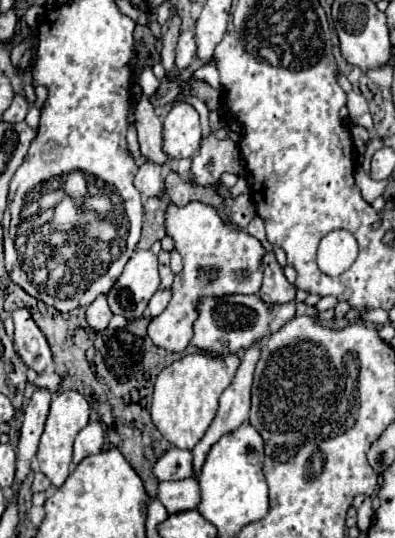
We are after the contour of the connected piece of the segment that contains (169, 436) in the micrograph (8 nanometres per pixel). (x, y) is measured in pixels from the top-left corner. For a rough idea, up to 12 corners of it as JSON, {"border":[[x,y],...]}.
{"border":[[192,352],[158,374],[150,412],[192,450],[240,358]]}

